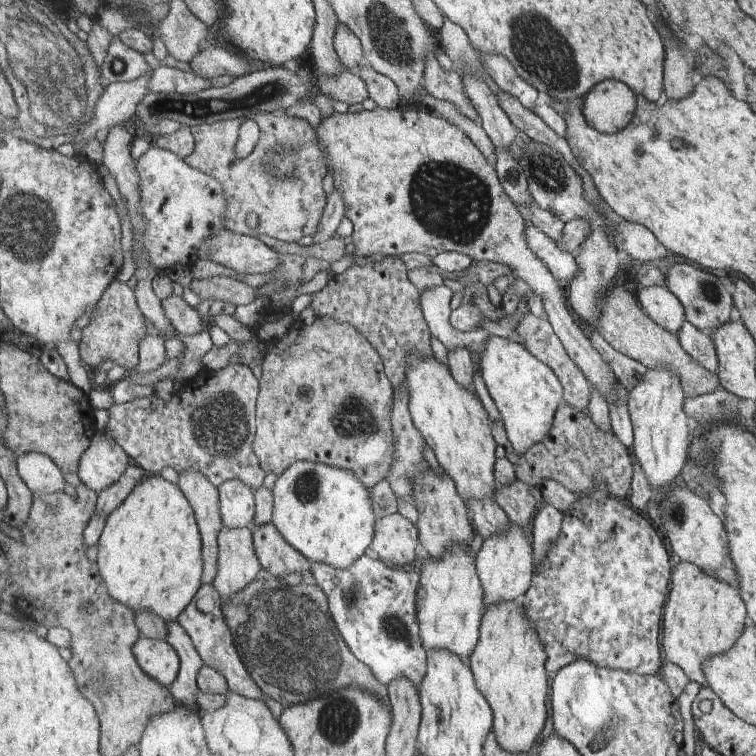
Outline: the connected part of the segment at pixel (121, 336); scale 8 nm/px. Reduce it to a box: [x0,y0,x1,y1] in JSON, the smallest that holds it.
[79,281,147,371]

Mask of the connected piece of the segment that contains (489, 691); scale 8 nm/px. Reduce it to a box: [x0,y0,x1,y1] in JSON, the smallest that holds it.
[469,600,548,753]

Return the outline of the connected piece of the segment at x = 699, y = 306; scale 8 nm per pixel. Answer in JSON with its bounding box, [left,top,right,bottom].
[664,262,733,332]

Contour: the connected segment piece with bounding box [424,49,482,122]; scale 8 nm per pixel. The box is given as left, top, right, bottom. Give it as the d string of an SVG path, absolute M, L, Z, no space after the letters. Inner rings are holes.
M438 49L428 52L427 68L424 72L425 92L439 100L453 102L469 119L481 122L479 111L466 92L463 76L457 70L443 70L437 54Z

